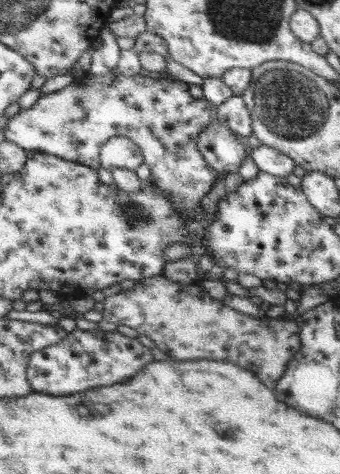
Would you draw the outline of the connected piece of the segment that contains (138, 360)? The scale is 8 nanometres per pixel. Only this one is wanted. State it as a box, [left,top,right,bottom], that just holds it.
[28,328,149,396]

